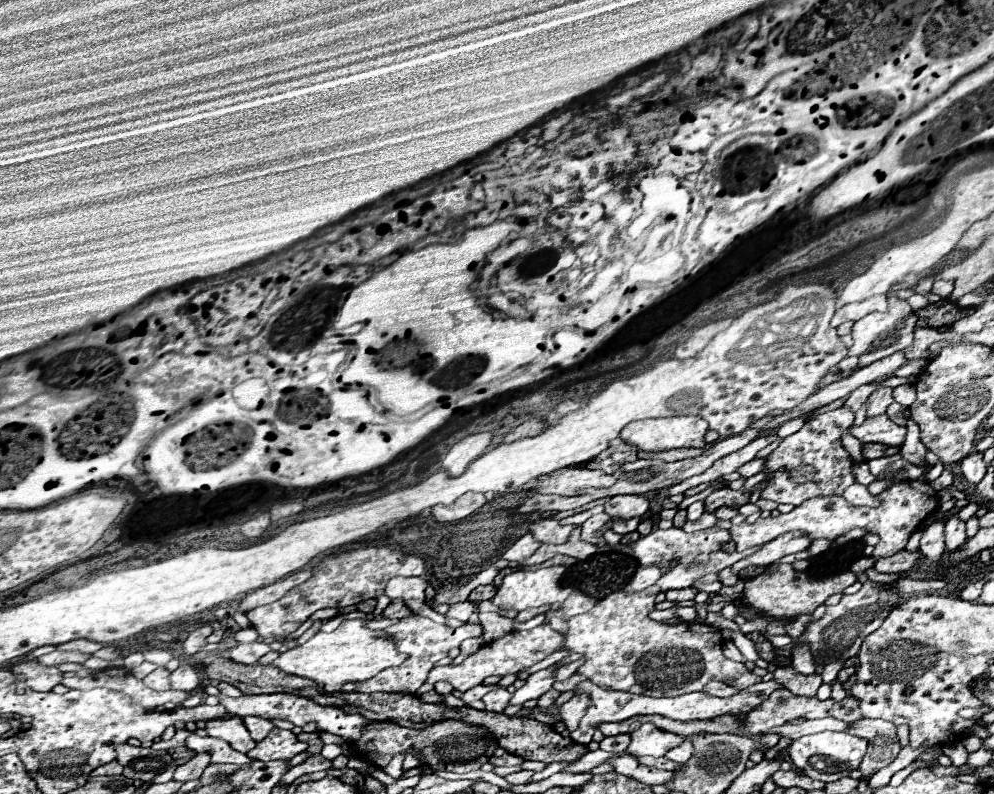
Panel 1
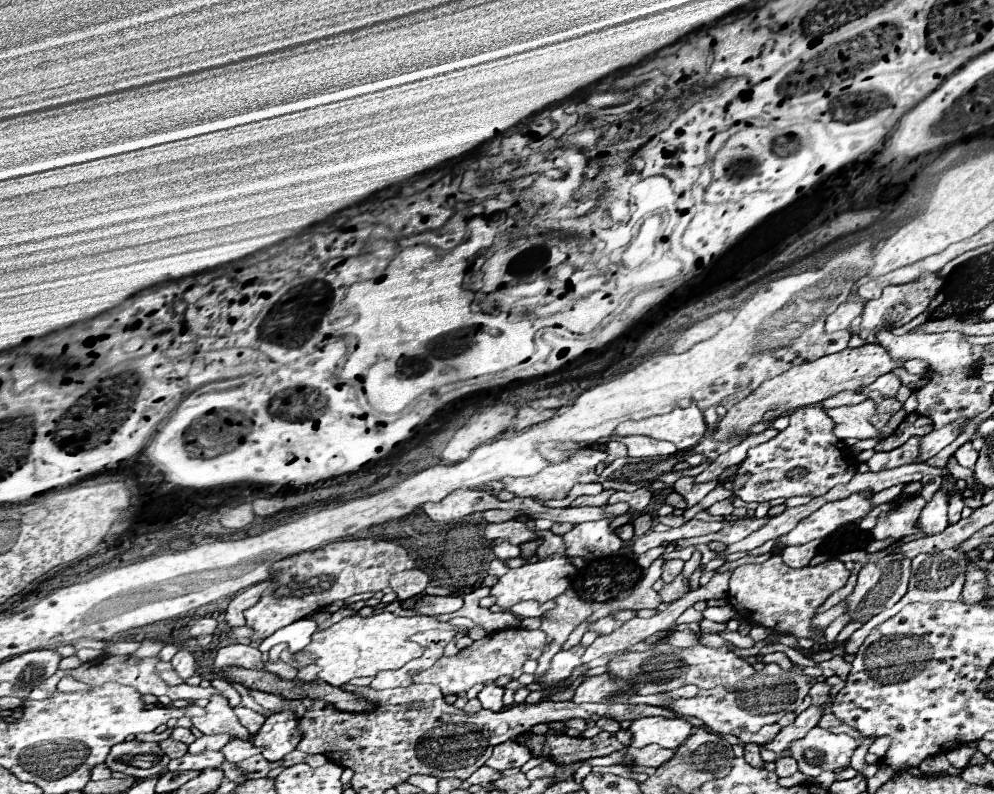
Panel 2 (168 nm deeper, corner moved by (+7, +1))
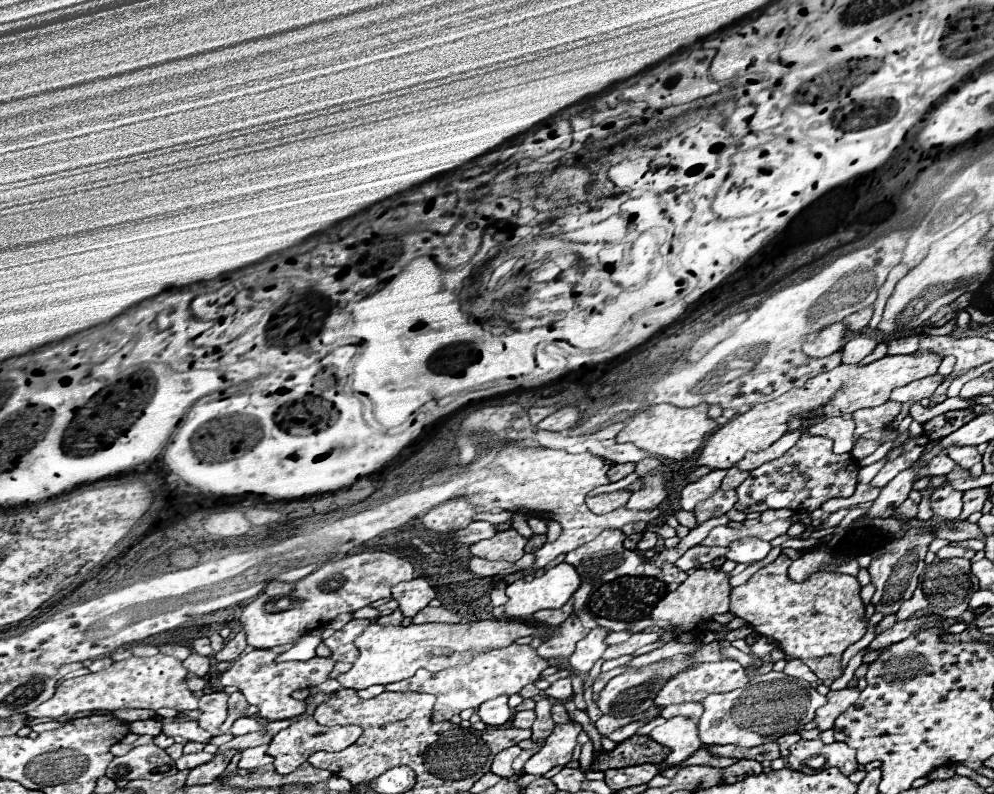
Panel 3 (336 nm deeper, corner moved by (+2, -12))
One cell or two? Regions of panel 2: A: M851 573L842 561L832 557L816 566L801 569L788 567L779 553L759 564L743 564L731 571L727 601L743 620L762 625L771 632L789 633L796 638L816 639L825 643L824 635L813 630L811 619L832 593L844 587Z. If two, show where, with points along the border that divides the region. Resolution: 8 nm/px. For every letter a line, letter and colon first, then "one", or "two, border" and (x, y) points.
A: one

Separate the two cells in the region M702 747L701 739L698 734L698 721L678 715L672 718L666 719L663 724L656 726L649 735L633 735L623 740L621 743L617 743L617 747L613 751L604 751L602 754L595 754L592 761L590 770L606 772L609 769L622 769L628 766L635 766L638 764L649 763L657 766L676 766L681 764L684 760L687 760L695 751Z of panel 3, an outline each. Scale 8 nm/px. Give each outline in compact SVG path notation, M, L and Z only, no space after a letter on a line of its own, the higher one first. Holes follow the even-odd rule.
M682 715L666 719L648 736L662 746L670 748L671 752L666 756L664 766L679 765L702 747L698 721Z
M633 735L617 743L613 751L595 754L590 770L606 772L609 769L622 769L646 763L663 767L670 752L670 748L655 742L648 735Z

